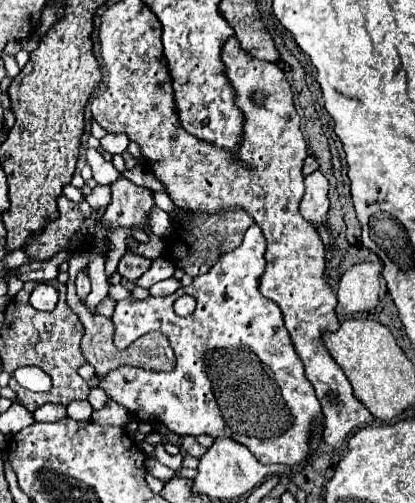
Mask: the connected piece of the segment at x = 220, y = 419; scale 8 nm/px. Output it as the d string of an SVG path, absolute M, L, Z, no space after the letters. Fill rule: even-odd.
M251 225L245 231L243 243L221 255L217 263L205 273L195 277L193 285L181 287L167 297L147 297L143 301L125 299L117 301L113 323L115 323L115 347L125 349L141 335L149 331L161 331L177 357L175 373L155 373L141 367L121 365L111 371L105 379L99 381L99 387L117 403L129 409L139 421L157 421L163 423L169 431L177 435L211 435L211 437L229 437L245 445L261 463L285 463L297 465L307 459L311 447L311 435L317 431L317 425L323 423L321 405L315 397L315 389L303 373L303 363L293 349L291 337L283 325L283 315L277 303L261 295L259 283L265 271L265 237L259 225ZM181 295L193 295L197 307L189 317L177 317L173 303Z

